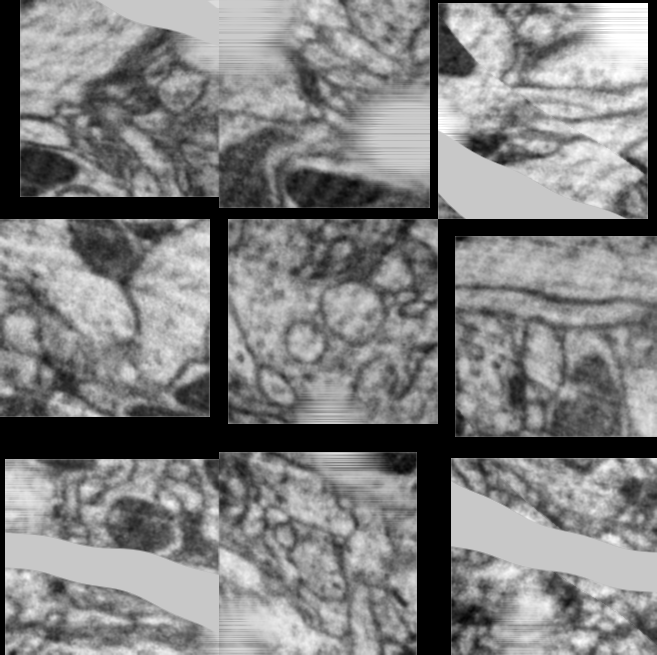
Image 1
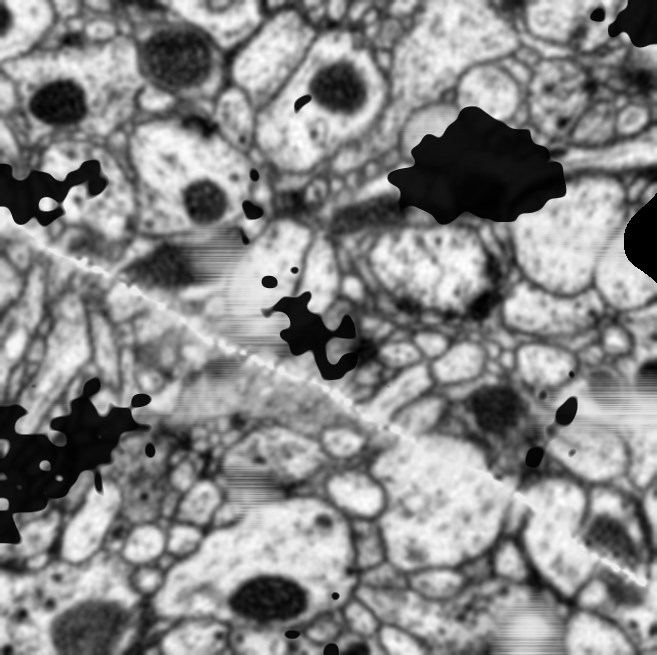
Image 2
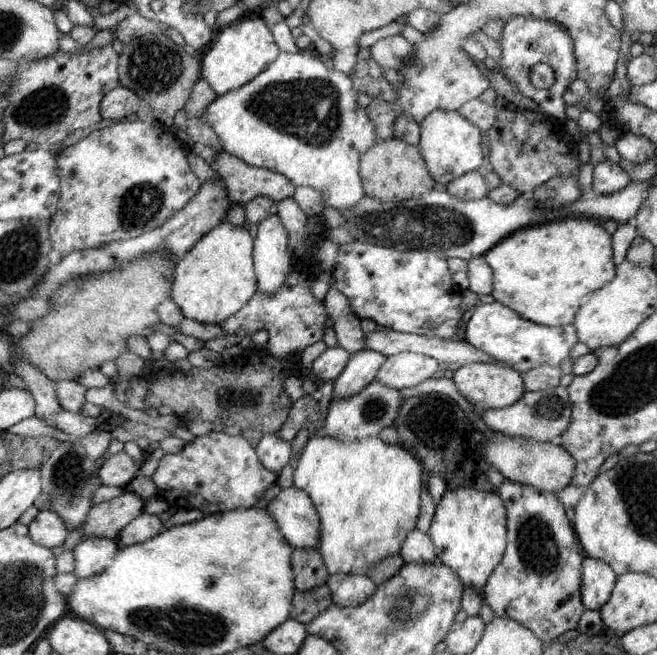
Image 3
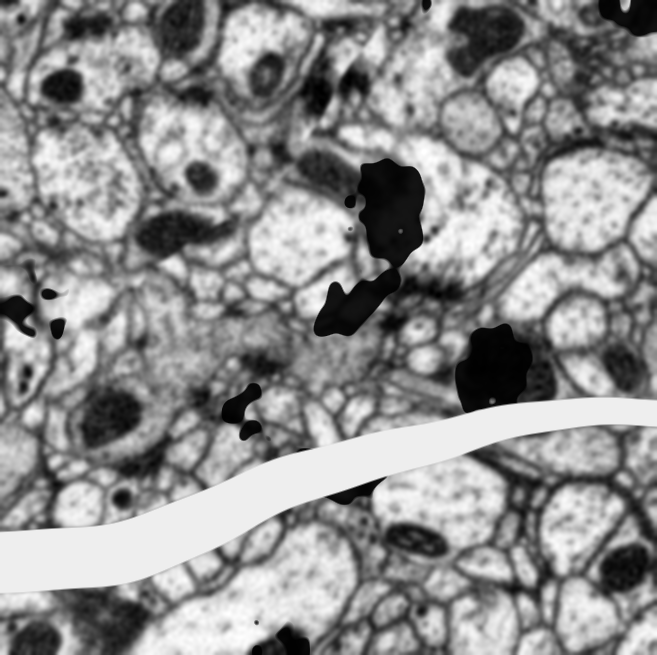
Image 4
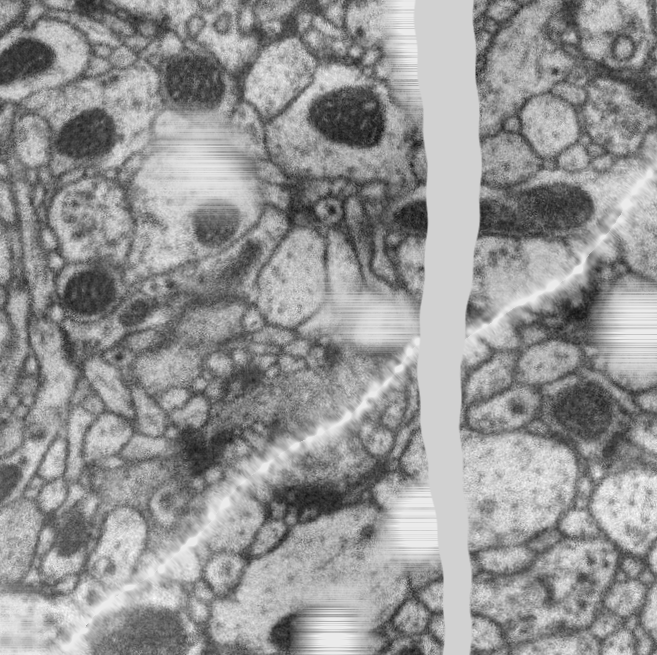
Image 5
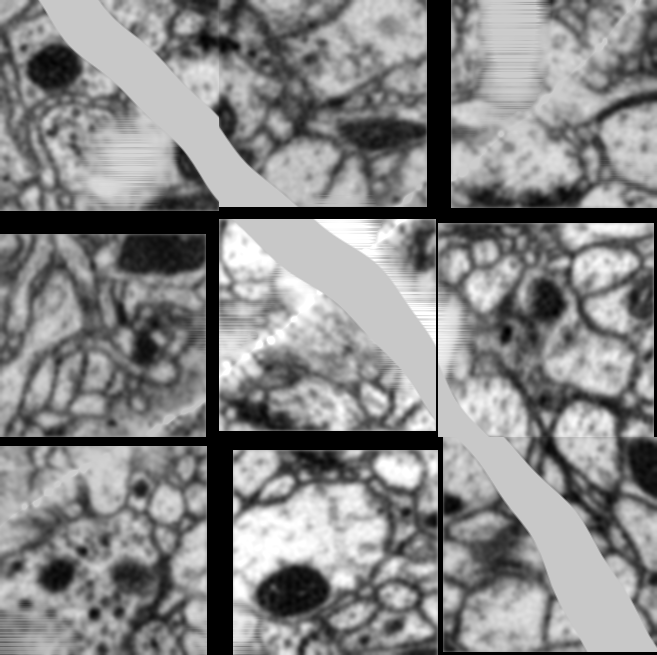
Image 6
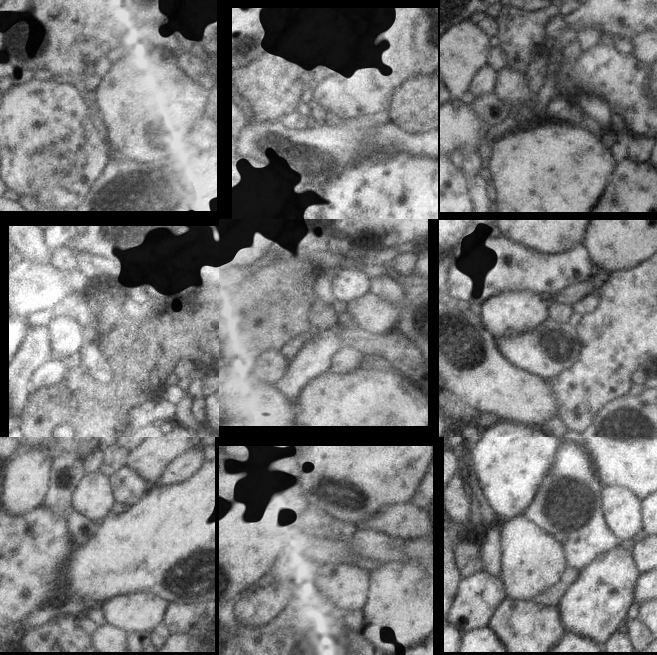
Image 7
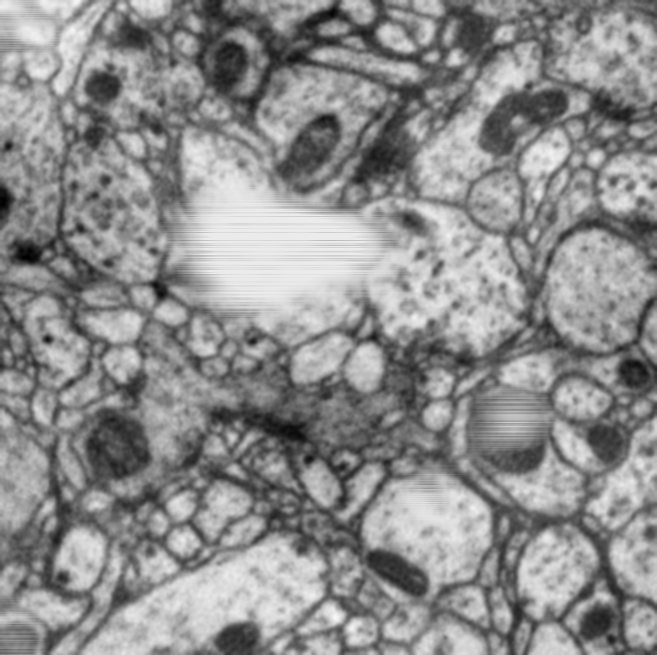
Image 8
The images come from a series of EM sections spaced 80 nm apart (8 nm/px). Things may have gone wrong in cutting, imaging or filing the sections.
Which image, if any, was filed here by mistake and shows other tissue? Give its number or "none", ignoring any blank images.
1

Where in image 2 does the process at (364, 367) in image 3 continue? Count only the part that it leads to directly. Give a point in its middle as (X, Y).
(415, 380)

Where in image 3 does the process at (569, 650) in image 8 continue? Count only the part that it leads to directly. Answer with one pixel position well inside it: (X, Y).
(508, 654)

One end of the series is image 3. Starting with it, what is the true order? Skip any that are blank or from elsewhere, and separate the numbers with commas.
3, 5, 2, 6, 7, 4, 8

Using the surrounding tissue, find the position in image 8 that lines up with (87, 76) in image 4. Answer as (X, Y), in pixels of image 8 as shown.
(131, 91)

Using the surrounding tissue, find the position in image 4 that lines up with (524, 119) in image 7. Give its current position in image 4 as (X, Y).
(573, 144)

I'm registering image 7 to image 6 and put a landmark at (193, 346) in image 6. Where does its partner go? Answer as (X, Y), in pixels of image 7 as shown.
(166, 319)

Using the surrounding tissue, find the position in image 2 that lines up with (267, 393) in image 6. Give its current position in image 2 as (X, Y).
(230, 448)

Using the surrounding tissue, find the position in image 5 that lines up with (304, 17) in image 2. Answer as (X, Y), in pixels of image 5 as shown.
(304, 46)

